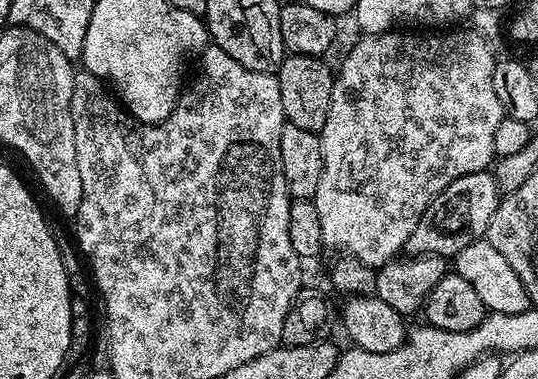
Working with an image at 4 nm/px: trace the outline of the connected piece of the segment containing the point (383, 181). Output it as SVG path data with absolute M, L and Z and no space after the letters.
M395 28L384 34L368 34L359 37L359 42L346 54L342 67L337 67L334 87L332 88L332 108L328 108L328 124L324 124L322 133L322 175L320 188L316 188L316 196L312 199L316 204L316 212L320 212L320 229L324 231L324 247L334 249L342 254L351 254L356 260L372 267L383 266L385 262L393 262L406 249L408 236L420 224L420 216L452 184L452 180L460 180L460 176L468 176L472 172L487 169L495 161L494 140L496 128L500 128L502 105L496 100L496 88L492 88L492 72L496 55L490 51L491 43L474 29L450 28L445 32L403 32Z

